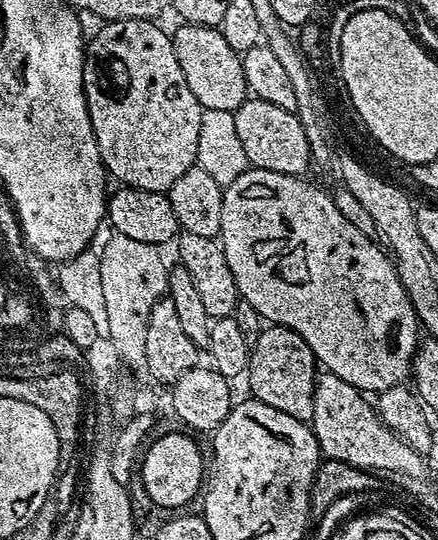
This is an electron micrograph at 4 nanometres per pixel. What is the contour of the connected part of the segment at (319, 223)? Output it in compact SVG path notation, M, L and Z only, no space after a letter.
M249 168L244 174L237 176L237 180L233 180L233 184L229 184L223 190L221 245L225 252L225 260L229 260L229 268L233 271L233 280L237 280L240 297L242 301L253 307L263 320L276 326L288 326L290 330L300 334L305 340L305 344L309 344L309 348L314 352L320 367L326 368L330 373L337 375L351 386L357 387L361 392L368 392L367 390L378 392L388 390L391 386L398 386L404 381L403 377L407 378L412 373L412 358L415 355L416 347L421 342L421 327L419 319L415 317L413 304L397 276L394 261L388 256L382 245L341 216L332 195L327 190L326 192L318 190L317 187L310 186L309 183L303 181L307 180L294 174Z

